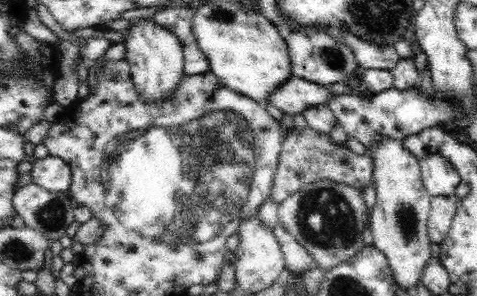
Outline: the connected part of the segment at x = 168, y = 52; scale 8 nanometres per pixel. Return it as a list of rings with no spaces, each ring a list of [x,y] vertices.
[[[152,17],[133,18],[129,20],[123,44],[124,59],[129,63],[132,78],[140,96],[148,102],[160,100],[160,103],[164,103],[165,97],[176,89],[176,85],[180,83],[180,77],[184,75],[183,47],[178,36],[170,29],[154,22]]]

